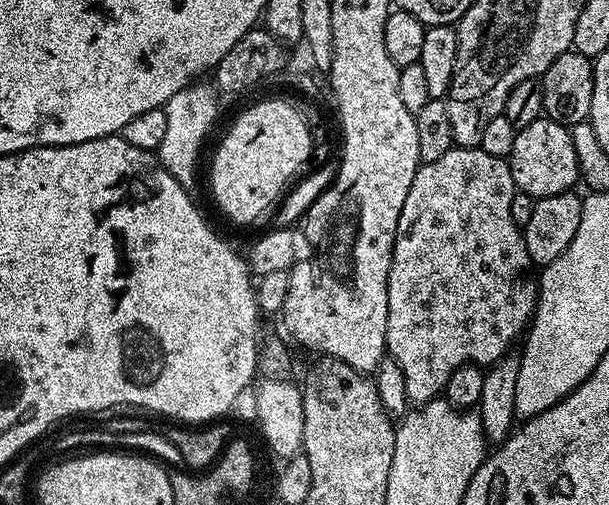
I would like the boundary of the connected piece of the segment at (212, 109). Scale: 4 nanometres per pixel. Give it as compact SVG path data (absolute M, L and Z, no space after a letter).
M192 82L187 88L178 90L178 94L174 94L174 98L170 98L163 107L166 114L166 135L163 136L162 146L158 149L158 159L160 165L187 189L191 189L192 183L196 180L196 163L200 160L200 147L203 146L208 131L216 124L217 93L211 87L208 89L200 83L204 82Z

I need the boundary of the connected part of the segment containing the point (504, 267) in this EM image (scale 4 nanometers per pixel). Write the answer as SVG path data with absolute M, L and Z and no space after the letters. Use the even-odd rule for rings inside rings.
M453 146L442 158L435 162L421 164L414 182L410 186L410 194L406 194L406 203L402 205L402 214L398 218L398 230L392 247L392 261L388 275L388 321L386 322L387 355L401 367L405 379L406 394L413 405L419 406L437 399L445 391L447 382L454 370L463 364L491 366L503 360L513 350L512 343L519 341L531 325L536 315L536 297L538 295L538 276L530 254L526 250L523 231L510 215L510 202L514 202L517 191L514 178L510 174L507 159L494 154L486 154L481 148L458 148Z

